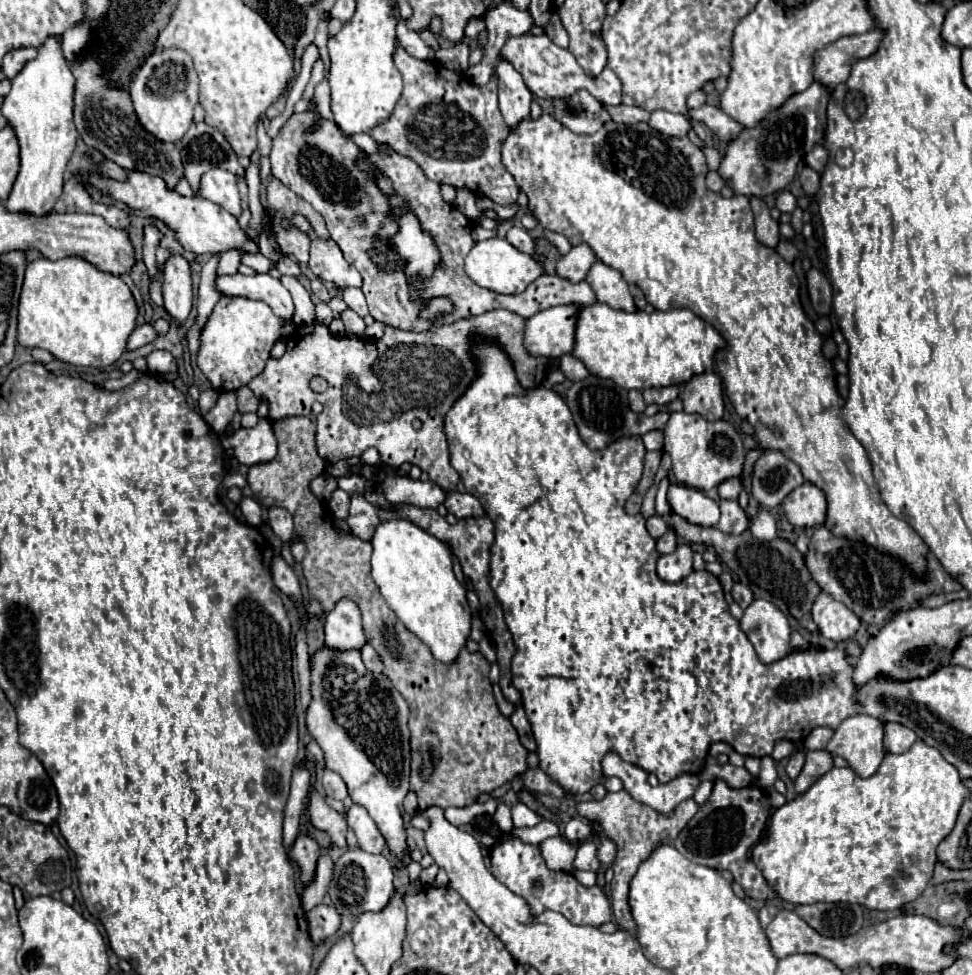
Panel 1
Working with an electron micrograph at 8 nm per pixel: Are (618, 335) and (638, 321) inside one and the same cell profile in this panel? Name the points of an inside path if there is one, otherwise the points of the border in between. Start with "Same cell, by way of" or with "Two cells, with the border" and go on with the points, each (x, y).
Same cell, by way of (631, 331)

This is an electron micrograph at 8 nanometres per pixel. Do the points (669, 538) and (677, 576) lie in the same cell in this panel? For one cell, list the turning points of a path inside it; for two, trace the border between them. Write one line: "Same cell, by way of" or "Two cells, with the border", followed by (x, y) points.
Two cells, with the border (660, 555), (671, 554), (671, 552), (675, 551), (675, 548), (679, 545), (680, 542)

